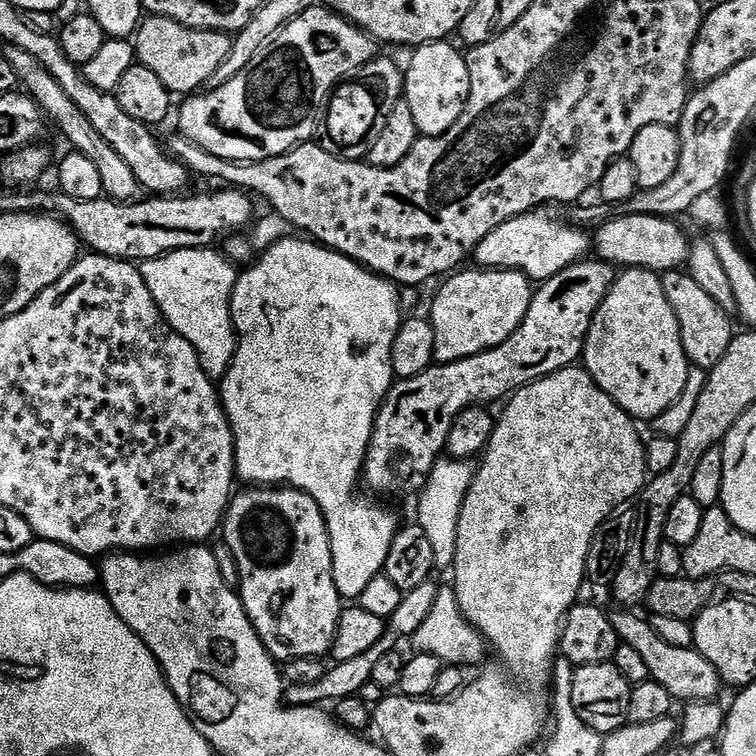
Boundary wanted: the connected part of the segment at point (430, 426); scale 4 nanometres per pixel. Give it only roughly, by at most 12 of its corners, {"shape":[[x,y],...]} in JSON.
{"shape":[[617,269],[533,291],[506,342],[409,380],[376,415],[363,483],[415,497],[462,410],[583,357]]}

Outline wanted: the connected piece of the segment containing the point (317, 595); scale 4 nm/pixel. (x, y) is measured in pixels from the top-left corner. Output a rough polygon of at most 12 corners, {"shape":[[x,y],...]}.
{"shape":[[248,486],[224,513],[277,662],[324,658],[342,598],[322,510]]}

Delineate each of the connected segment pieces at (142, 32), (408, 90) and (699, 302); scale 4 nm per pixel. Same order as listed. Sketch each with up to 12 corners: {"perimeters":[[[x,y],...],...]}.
{"perimeters":[[[153,15],[137,61],[173,94],[199,93],[233,37]],[[422,44],[404,72],[421,136],[441,136],[470,98],[468,61]],[[686,270],[660,281],[689,365],[718,366],[734,335]]]}

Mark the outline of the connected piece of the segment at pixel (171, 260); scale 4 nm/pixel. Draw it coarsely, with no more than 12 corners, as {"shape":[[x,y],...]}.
{"shape":[[209,246],[139,270],[168,325],[223,381],[237,265]]}

